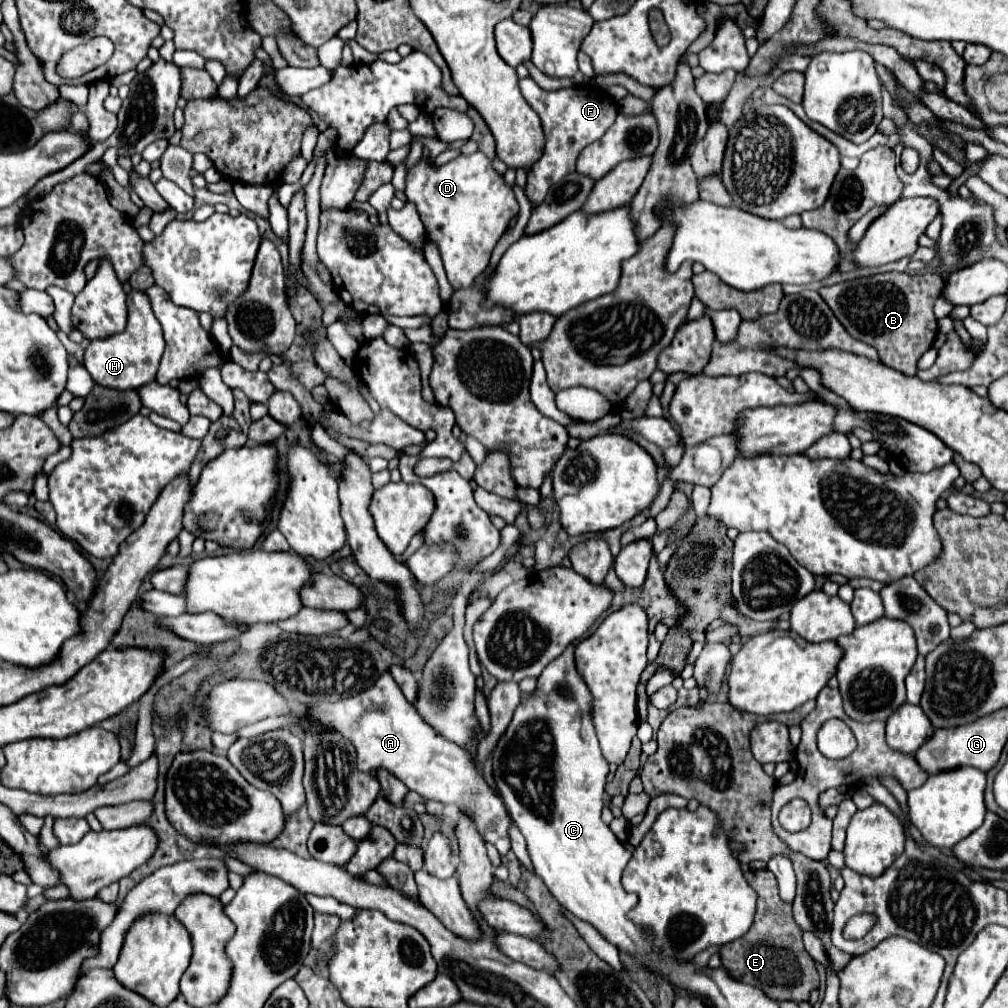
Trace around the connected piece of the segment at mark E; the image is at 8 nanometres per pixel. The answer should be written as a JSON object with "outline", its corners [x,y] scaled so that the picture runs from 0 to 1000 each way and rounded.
{"outline":[[[762,862],[740,864],[738,870],[744,876],[744,880],[752,886],[750,910],[748,918],[738,930],[714,939],[716,959],[730,973],[756,981],[770,995],[802,993],[804,985],[812,981],[813,973],[812,973],[810,955],[796,938],[796,922],[790,918],[786,910],[786,898],[774,892],[770,870]]]}

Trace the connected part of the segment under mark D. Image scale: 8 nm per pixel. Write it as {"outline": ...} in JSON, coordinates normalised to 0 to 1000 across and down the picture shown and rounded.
{"outline":[[[478,150],[456,154],[437,166],[425,164],[425,156],[419,156],[403,174],[403,195],[413,203],[425,237],[435,241],[444,279],[450,287],[466,285],[484,265],[490,243],[514,213],[508,188],[488,168],[486,158]]]}

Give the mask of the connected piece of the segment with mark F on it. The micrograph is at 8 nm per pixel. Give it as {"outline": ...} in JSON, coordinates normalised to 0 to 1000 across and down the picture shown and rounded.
{"outline":[[[522,76],[516,80],[516,90],[520,98],[524,100],[524,104],[536,114],[540,134],[542,134],[538,158],[526,168],[524,182],[522,182],[524,197],[536,201],[540,199],[546,184],[554,182],[556,178],[560,178],[563,172],[571,168],[573,152],[581,144],[593,140],[601,132],[601,128],[609,122],[613,114],[613,104],[605,96],[605,92],[595,86],[589,86],[589,88],[565,86],[565,88],[554,88],[554,90],[540,90],[532,84],[528,76]]]}

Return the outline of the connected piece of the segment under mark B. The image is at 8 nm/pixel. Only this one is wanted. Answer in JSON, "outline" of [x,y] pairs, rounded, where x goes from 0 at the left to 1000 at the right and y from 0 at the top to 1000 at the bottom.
{"outline":[[[873,271],[847,279],[837,279],[825,285],[815,285],[812,291],[821,301],[837,326],[861,342],[865,342],[873,358],[897,372],[909,372],[911,356],[923,346],[931,330],[931,318],[925,303],[935,287],[931,271]]]}

